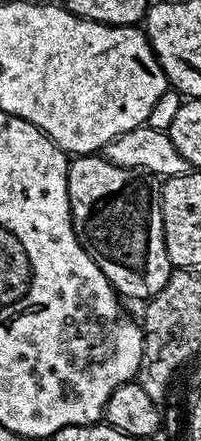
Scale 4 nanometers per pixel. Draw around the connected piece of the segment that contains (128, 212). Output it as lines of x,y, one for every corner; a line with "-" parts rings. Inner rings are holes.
96,153
76,155
68,162
67,184
71,219
83,248
120,296
146,301
161,293
173,268
165,249
160,180
145,171
113,165

